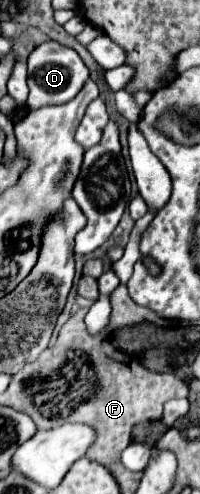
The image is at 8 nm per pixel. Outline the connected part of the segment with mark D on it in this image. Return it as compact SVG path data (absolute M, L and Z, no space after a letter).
M48 40L40 44L30 56L28 56L28 86L30 86L30 96L28 96L28 110L38 110L42 106L50 104L64 104L72 100L82 86L86 84L90 72L82 58L76 54L76 50L58 44L56 40Z

